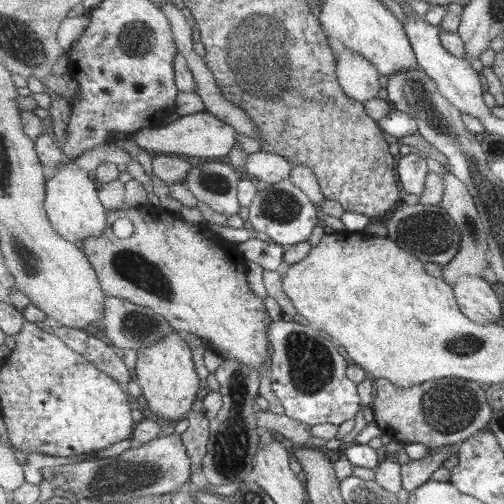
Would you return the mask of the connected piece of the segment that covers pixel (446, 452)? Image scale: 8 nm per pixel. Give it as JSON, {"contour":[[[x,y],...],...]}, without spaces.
{"contour":[[[459,443],[453,446],[443,446],[433,451],[429,456],[412,461],[402,465],[402,481],[403,488],[413,493],[415,489],[419,489],[423,483],[431,480],[431,473],[441,468],[445,459],[453,454],[459,456]]]}

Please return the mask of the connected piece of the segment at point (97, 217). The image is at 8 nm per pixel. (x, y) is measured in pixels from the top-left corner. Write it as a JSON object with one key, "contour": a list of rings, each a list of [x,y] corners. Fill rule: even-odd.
{"contour":[[[65,160],[63,167],[47,181],[46,210],[53,228],[61,237],[73,243],[84,242],[87,237],[99,237],[109,226],[105,205],[100,200],[100,185],[93,174],[87,173],[73,160]]]}

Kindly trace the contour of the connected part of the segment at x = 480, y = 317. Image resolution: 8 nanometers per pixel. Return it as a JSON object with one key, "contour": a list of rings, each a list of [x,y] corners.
{"contour":[[[463,275],[453,287],[461,310],[477,324],[496,324],[503,316],[503,302],[483,277]]]}

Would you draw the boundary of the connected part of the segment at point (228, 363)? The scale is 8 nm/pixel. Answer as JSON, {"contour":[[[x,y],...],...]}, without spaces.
{"contour":[[[224,359],[223,364],[214,374],[220,384],[219,392],[223,398],[223,405],[217,416],[210,420],[210,435],[207,442],[207,453],[202,459],[202,470],[210,485],[221,486],[221,484],[231,484],[231,482],[239,483],[253,477],[255,455],[261,446],[259,440],[261,431],[257,424],[257,416],[255,416],[255,410],[257,410],[255,398],[259,396],[259,373],[239,359]]]}

